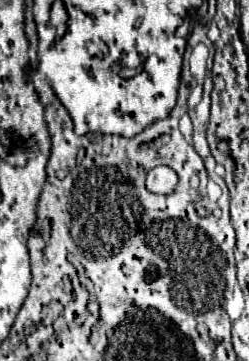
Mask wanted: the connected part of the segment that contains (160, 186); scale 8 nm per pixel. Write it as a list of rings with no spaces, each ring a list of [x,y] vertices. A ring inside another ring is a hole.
[[[159,165],[147,173],[147,189],[159,195],[173,193],[177,187],[177,181],[179,181],[177,173],[167,165]]]

